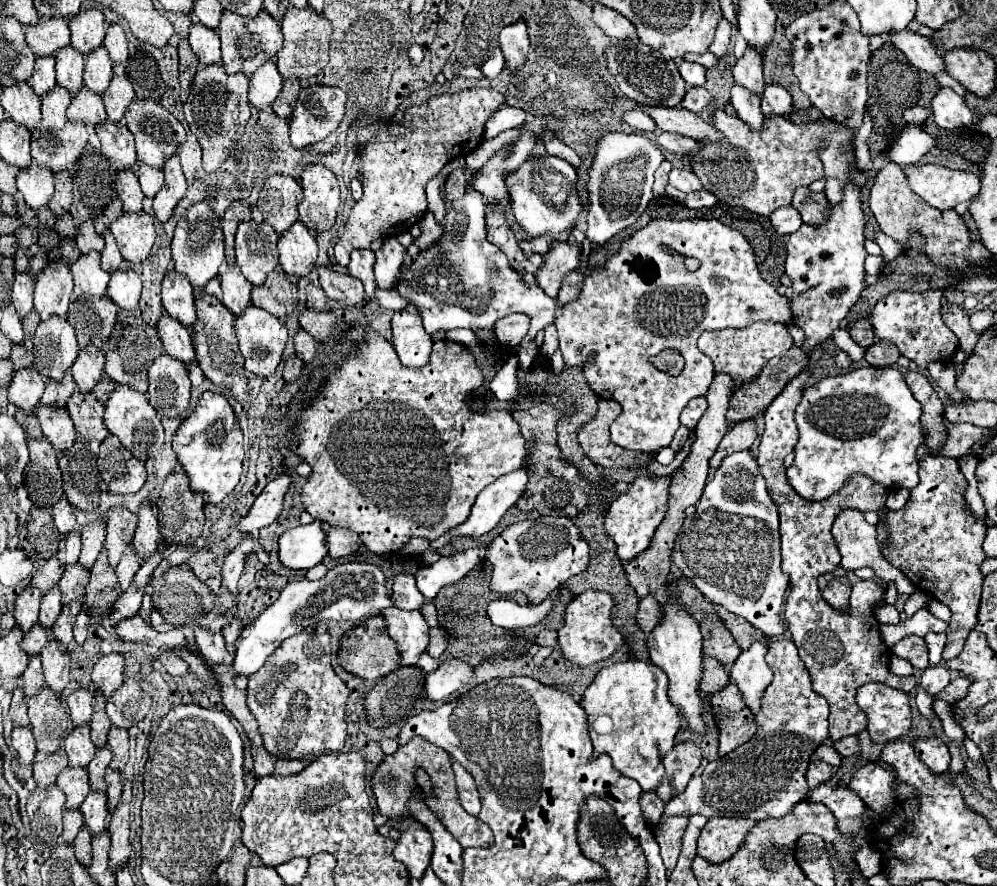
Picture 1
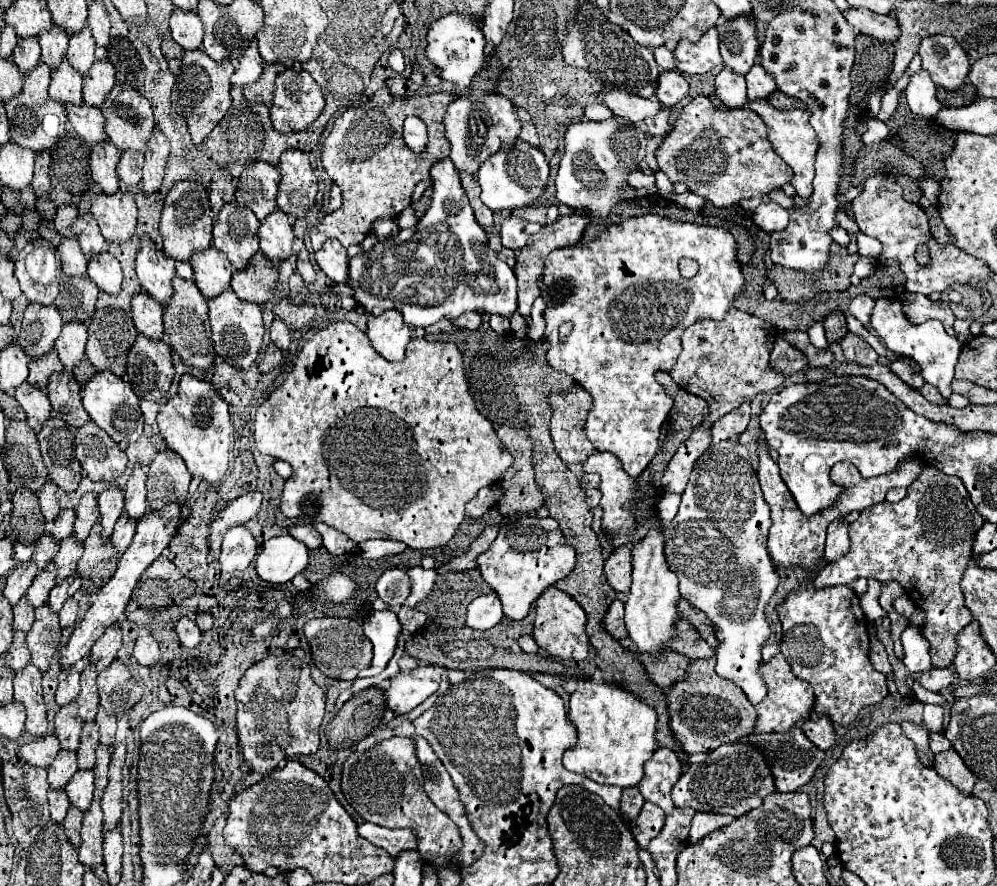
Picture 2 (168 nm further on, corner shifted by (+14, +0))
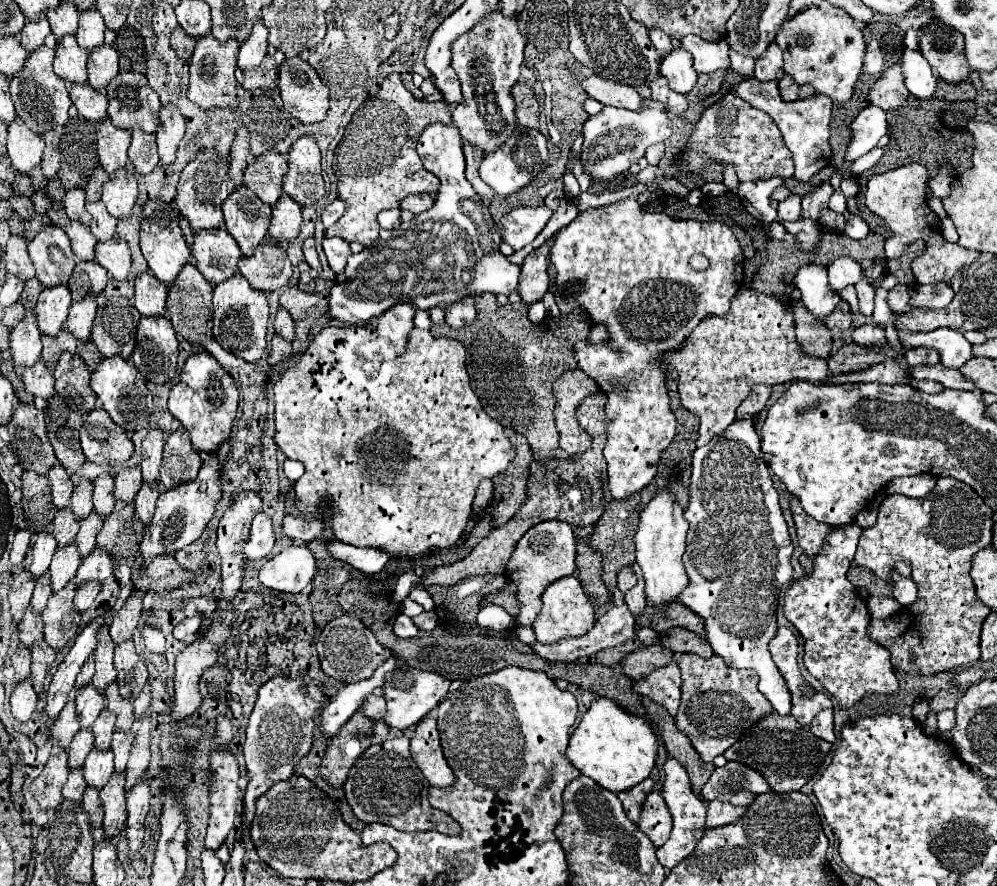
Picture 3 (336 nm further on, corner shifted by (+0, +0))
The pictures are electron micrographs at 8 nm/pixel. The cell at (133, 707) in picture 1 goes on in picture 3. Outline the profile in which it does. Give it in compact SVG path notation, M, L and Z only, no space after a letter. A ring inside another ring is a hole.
M126 640L126 644L116 644L114 648L114 664L118 670L118 686L122 696L138 696L144 684L148 682L148 670L142 658L136 654L134 642Z

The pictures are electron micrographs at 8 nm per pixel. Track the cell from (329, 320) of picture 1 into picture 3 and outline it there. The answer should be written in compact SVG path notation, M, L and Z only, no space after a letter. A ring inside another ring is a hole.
M292 286L292 288L288 288L288 290L284 290L280 294L280 306L286 308L294 320L302 320L306 316L306 312L312 306L316 306L316 302L318 302L318 296L316 294L302 292L296 286Z

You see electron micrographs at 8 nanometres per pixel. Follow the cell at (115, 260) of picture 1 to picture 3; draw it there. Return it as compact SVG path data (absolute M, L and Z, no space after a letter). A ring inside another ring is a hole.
M102 200L86 202L86 210L92 214L90 228L92 228L92 234L96 236L96 240L98 242L110 240L116 234L116 218L108 214L108 210L102 204Z

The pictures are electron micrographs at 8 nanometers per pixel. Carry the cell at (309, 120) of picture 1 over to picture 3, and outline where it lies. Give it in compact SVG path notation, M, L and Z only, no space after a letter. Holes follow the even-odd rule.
M286 58L278 68L278 88L284 108L302 124L320 122L328 110L328 88L320 82L316 70L302 60Z

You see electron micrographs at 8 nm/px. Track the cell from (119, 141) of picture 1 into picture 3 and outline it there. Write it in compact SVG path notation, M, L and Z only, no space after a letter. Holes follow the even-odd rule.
M72 84L70 100L78 108L78 112L90 122L100 122L106 118L108 100L102 90L88 88L88 84Z

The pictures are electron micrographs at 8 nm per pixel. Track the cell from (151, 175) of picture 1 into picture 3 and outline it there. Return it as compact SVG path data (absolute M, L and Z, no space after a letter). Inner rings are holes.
M140 128L132 130L132 144L128 148L128 158L134 162L138 174L148 174L156 168L158 150L156 150L156 136L140 132Z

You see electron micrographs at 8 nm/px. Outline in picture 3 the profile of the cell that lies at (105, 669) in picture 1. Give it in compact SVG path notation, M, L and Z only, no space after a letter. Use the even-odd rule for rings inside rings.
M134 590L122 604L122 608L118 612L114 612L112 622L110 622L110 636L116 644L130 640L134 628L140 622L140 612L142 612L142 598L144 592Z

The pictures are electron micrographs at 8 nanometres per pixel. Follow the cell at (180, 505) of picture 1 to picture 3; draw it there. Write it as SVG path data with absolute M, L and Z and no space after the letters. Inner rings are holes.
M182 426L166 436L164 456L160 466L160 482L166 488L194 480L200 466L202 466L200 454L192 448L192 442L188 440L188 432L184 432Z

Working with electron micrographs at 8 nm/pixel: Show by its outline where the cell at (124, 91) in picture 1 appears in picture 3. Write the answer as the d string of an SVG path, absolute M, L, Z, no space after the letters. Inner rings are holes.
M102 44L94 48L88 56L88 84L96 90L106 88L106 84L118 74L118 54L112 46Z

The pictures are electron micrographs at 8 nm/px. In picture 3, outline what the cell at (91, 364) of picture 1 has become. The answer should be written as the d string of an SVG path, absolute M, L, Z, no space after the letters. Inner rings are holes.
M84 296L82 300L74 300L68 312L66 328L78 338L78 340L88 340L92 332L92 322L96 314L96 296Z

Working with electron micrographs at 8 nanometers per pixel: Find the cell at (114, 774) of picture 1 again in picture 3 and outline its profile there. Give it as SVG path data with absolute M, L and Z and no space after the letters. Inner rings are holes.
M116 730L114 738L112 738L112 750L114 750L114 764L116 764L116 772L124 772L126 770L126 762L130 756L130 746L132 746L134 734L128 730Z

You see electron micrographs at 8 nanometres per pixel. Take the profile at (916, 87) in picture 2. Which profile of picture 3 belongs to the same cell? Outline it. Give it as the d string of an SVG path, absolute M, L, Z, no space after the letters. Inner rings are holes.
M910 48L902 50L902 70L904 70L904 84L910 94L918 98L930 98L936 90L936 78L932 74L930 64L920 52L912 52Z

